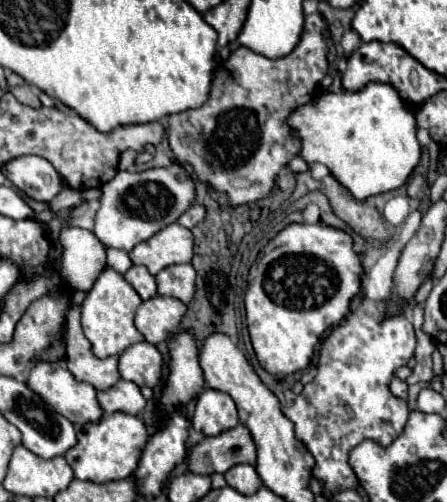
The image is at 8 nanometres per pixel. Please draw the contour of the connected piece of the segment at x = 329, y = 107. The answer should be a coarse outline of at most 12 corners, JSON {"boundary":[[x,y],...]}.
{"boundary":[[380,82],[286,124],[300,156],[366,200],[420,160],[416,112]]}

